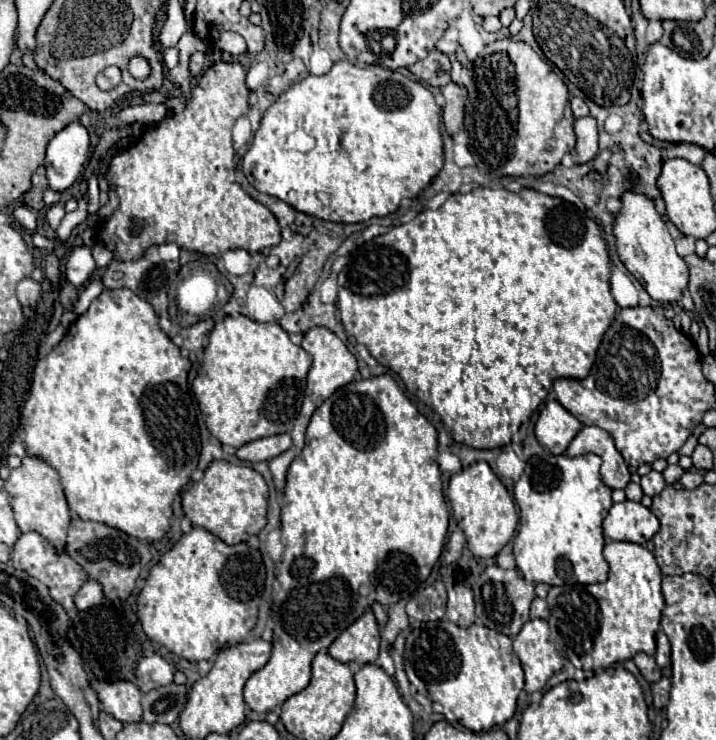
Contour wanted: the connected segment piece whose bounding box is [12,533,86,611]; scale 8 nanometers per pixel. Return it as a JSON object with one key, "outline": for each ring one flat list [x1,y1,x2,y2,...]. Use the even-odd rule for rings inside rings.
{"outline":[[38,533,20,535,20,539,12,547,12,563,14,563,14,569,26,571,32,577,40,579,50,589,50,597,56,603,60,603,66,611,74,609,74,595,78,593,78,589,86,581,86,573,66,553,64,555,56,555,56,551,46,543,46,539,42,535,38,535]]}

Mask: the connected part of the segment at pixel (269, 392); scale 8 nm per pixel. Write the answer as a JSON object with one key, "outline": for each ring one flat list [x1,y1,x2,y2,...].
{"outline":[[244,315,226,317,216,323,208,337,202,364,192,383,198,407,210,429,210,433,222,443,232,447,242,447,250,441,290,433,298,413,298,401,304,399,306,375,312,365,312,357,298,345,294,345,288,333,278,323,256,323]]}

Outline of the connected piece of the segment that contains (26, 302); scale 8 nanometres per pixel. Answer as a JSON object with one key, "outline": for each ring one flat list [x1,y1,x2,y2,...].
{"outline":[[22,279,16,287,16,293,18,293,18,299,24,307,34,307,40,299,40,293,42,293,42,287,38,281,34,279]]}

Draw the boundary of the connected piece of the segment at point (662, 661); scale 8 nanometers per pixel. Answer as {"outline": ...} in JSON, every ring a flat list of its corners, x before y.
{"outline":[[658,631,656,635,656,663,658,667,662,669,662,675,664,677,670,677,672,675,672,667,670,667,670,643,668,643,668,637]]}

